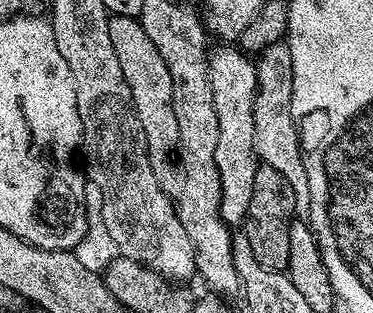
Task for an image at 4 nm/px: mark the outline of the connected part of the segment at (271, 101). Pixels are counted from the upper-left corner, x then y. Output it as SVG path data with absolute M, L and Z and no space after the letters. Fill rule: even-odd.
M284 40L265 48L256 60L258 91L254 101L254 147L258 160L273 167L290 183L294 192L295 212L305 217L310 214L309 181L305 173L303 154L300 151L299 129L292 117L292 52Z

